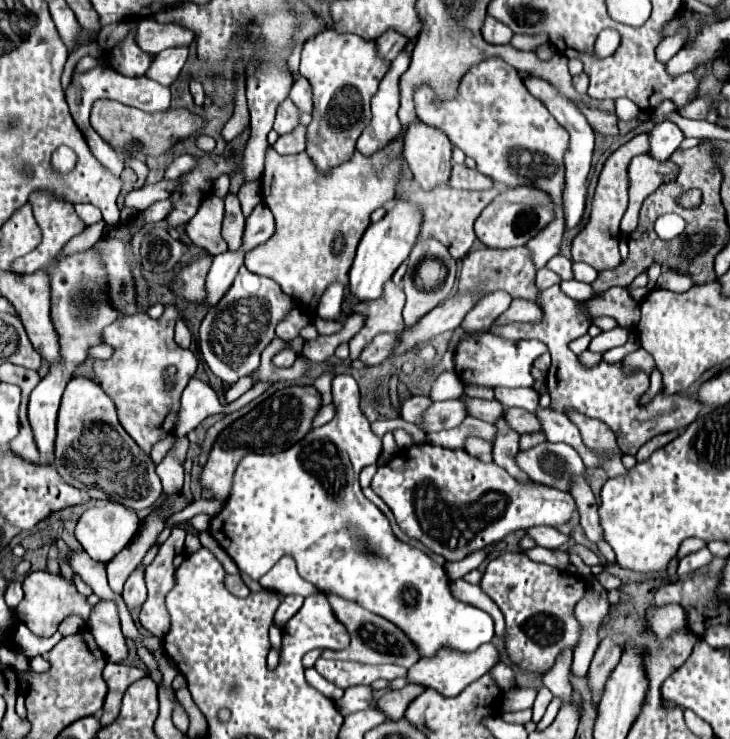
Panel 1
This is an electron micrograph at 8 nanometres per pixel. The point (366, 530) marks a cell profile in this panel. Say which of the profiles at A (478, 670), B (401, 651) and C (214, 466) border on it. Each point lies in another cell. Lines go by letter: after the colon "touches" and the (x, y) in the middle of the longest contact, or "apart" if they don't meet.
A: touches (456, 650)
B: touches (381, 617)
C: touches (261, 453)

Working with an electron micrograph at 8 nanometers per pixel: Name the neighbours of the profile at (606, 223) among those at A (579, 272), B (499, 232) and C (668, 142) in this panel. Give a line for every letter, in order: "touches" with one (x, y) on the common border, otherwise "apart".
A: touches (586, 263)
B: apart
C: touches (648, 142)

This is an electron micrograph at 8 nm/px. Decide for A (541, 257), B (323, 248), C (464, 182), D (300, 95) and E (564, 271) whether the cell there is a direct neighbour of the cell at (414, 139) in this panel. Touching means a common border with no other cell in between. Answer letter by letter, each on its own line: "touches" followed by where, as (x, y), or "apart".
A: touches (437, 128)
B: touches (402, 147)
C: touches (450, 173)
D: apart
E: apart

